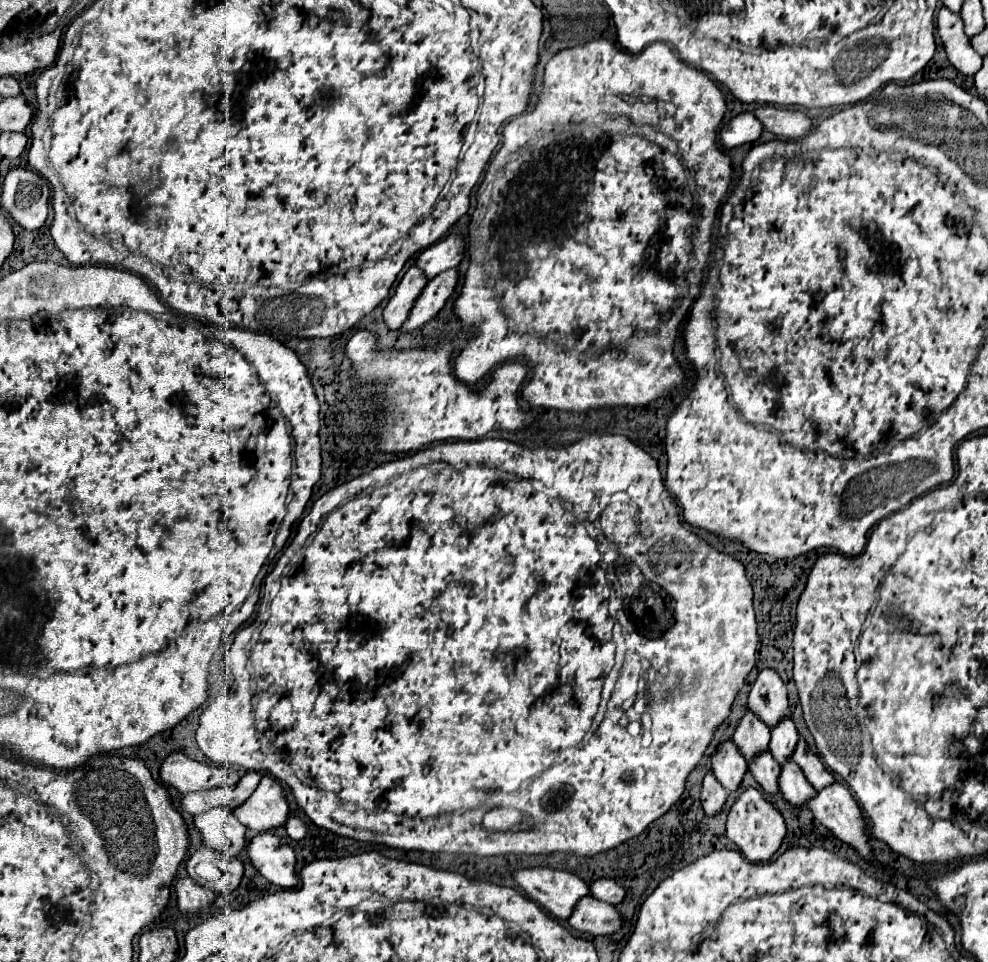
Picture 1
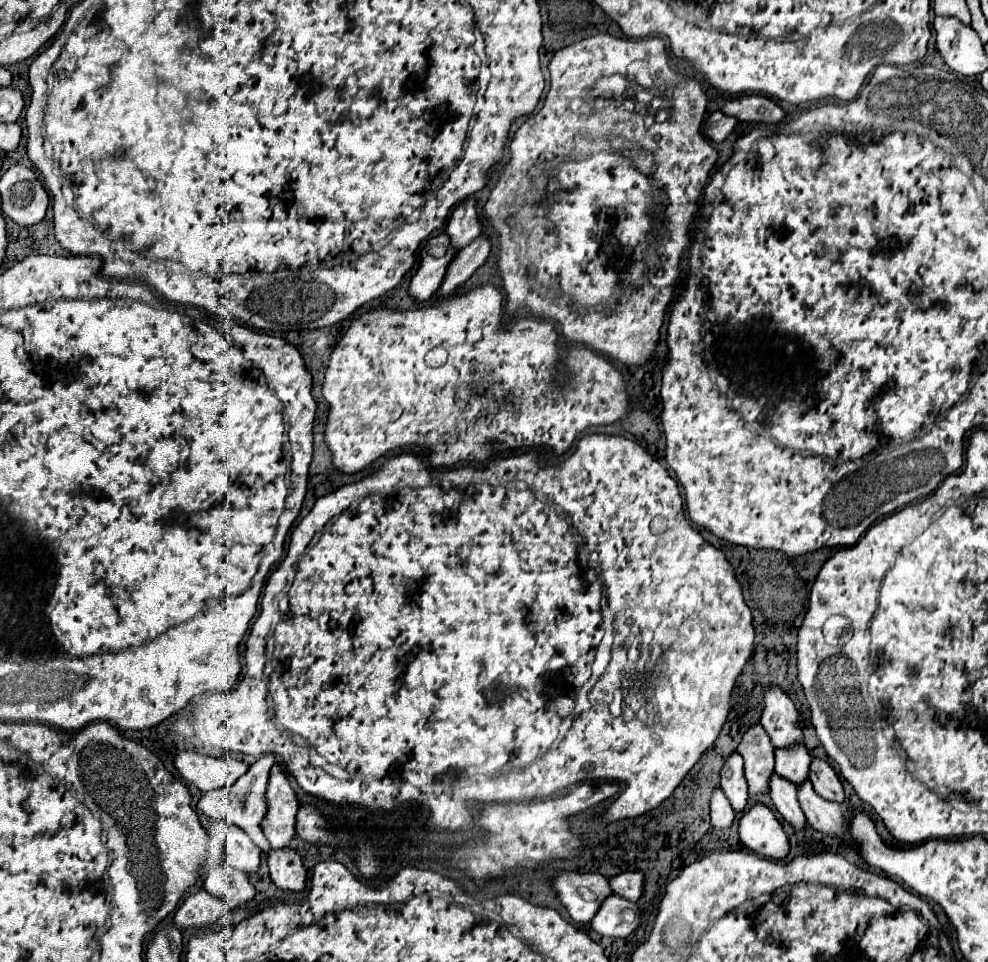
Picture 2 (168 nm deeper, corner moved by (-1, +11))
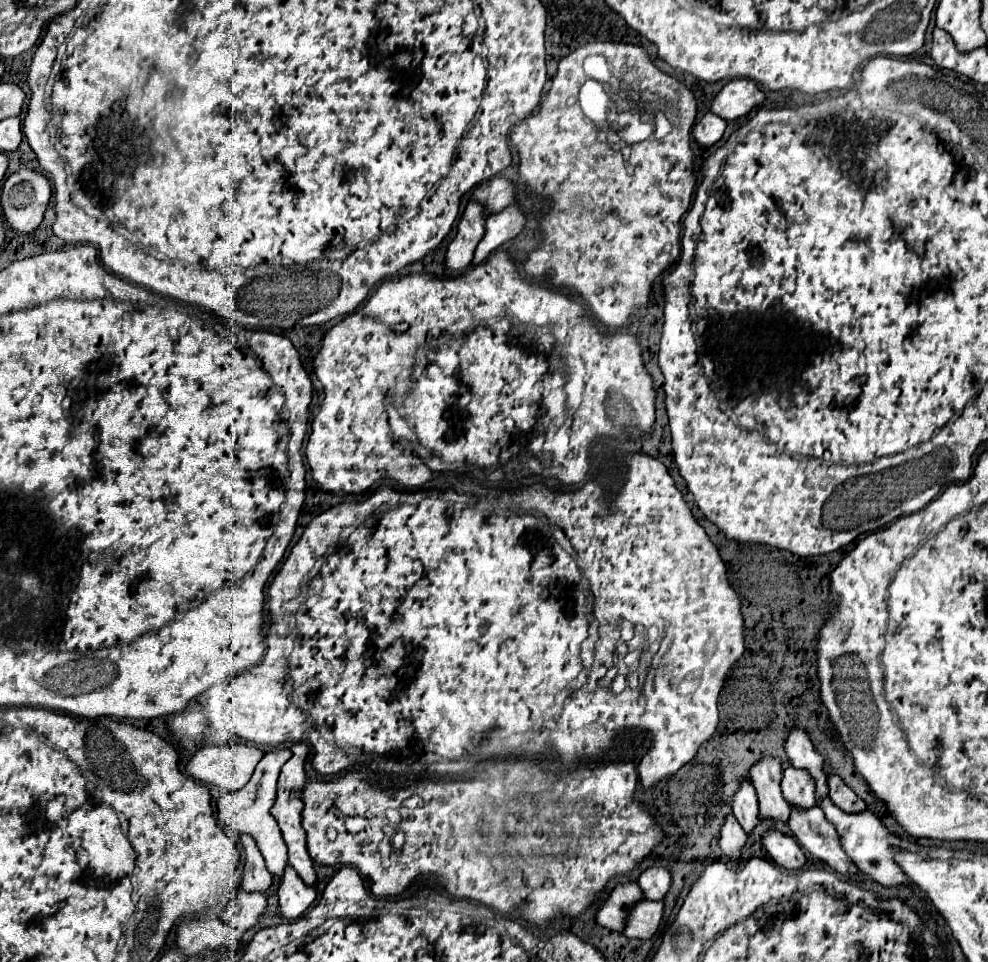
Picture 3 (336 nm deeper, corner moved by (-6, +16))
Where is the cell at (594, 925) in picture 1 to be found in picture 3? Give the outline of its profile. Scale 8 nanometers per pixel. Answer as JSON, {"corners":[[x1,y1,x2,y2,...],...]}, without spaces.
{"corners":[[638,900,628,908,622,934,628,938,644,938,644,940,652,938,660,926,662,908,664,908,664,902]]}

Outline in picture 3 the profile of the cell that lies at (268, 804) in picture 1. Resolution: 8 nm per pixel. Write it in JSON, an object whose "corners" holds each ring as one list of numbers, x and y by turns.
{"corners":[[294,744,292,748,292,758,282,766,282,772,280,772,280,778,278,778,278,796,276,796,276,804,272,806,272,814,282,830,282,838,288,846,288,860,292,864,292,868,298,872,298,876,306,882,306,884,314,884,316,882,316,874,314,874,314,868,312,868,312,858,306,850,306,834,304,834,304,828,300,826,300,816,302,816,302,808,304,808,304,802,302,802,302,790,304,790,304,784,306,784,306,772,304,772,304,762,306,762,306,756,308,756,308,746,306,744]]}

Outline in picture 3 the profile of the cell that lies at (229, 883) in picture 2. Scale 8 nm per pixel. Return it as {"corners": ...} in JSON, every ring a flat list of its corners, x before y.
{"corners":[[244,888,236,890,236,896,224,908,222,920,242,936,250,926,258,922,258,916,266,908,266,898,262,892,246,892]]}

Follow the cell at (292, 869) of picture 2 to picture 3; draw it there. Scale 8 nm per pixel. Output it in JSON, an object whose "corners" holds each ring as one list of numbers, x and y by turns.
{"corners":[[288,864,282,874,282,882,278,886,278,898,280,898,280,914,286,918,298,918,314,902,316,886,308,886,306,882,302,882,302,878]]}

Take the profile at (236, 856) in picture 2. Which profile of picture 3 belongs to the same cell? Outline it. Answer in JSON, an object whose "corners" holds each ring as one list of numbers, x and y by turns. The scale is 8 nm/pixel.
{"corners":[[240,834,240,842,244,848,244,876,242,876,242,888,248,892,264,892,272,884,272,874,268,872,264,858,256,846,256,840,252,840,250,834]]}

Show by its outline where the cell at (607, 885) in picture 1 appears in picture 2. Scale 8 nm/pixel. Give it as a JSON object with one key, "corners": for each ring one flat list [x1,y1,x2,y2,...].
{"corners":[[627,871,617,877,611,877,609,883,611,883,611,889,615,895,625,897,629,901,639,901,643,895,645,875,641,871]]}

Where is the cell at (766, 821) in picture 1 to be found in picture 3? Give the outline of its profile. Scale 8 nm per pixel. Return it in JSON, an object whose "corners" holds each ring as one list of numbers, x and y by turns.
{"corners":[[766,830,762,836,762,846,778,866,784,866,788,870,798,870,806,862,806,854,798,846,798,842,778,830]]}

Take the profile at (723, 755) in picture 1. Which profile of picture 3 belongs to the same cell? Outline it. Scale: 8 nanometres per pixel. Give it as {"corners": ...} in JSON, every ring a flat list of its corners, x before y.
{"corners":[[742,778,738,782,738,788,732,798,732,812,740,826,750,834,752,828,758,824,758,800,756,790,748,778]]}

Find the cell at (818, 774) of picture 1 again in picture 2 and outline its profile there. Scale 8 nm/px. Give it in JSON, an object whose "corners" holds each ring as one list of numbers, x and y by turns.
{"corners":[[813,759,811,761,811,773,809,779,813,783,813,789,827,801,837,801,843,803,845,801,845,791,843,785,839,781,839,775,833,771,833,767,827,761,821,759]]}

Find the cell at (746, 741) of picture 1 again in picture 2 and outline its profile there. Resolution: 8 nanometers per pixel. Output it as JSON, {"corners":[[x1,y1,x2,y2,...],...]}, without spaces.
{"corners":[[761,725,749,727,737,747,737,753,745,759,745,779,749,783,749,795,767,795,775,755,765,729]]}

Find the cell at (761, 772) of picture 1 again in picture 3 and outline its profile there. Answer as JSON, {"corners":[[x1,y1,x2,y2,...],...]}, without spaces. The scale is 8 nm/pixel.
{"corners":[[790,806,788,826,806,852,824,860,826,864,830,864,834,870,842,874,850,874,850,876,856,874,854,862,842,852,834,828,826,822,824,812,818,806,812,808]]}

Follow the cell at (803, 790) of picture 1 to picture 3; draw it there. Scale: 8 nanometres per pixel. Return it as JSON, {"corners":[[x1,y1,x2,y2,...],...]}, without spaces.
{"corners":[[822,798,822,800,818,802,818,806,824,810,826,820,836,828,836,834,838,834,838,840,840,840,840,846,844,848,844,852,854,860,854,864,856,864,862,872,870,874,874,880,878,880,878,882,884,884,884,886,898,886,898,884,906,884,906,882,908,882,908,878,904,876,904,872,896,866,892,852,888,850,890,846,902,846,902,848,906,848,906,850,916,850,916,852,920,852,922,856,934,856,934,858,950,858,950,856,956,856,956,858,970,858,970,856,972,856,972,854,966,852,966,850,956,850,956,852,954,852,954,850,946,850,946,848,924,848,924,846,918,846,918,844,906,844,906,842,902,842,900,838,892,836,892,834,884,828,884,824,880,822,880,818,876,818,870,810,862,810,862,812,856,812,856,814,846,814,846,812,842,812,840,808,836,808,836,806,830,802,830,798]]}

